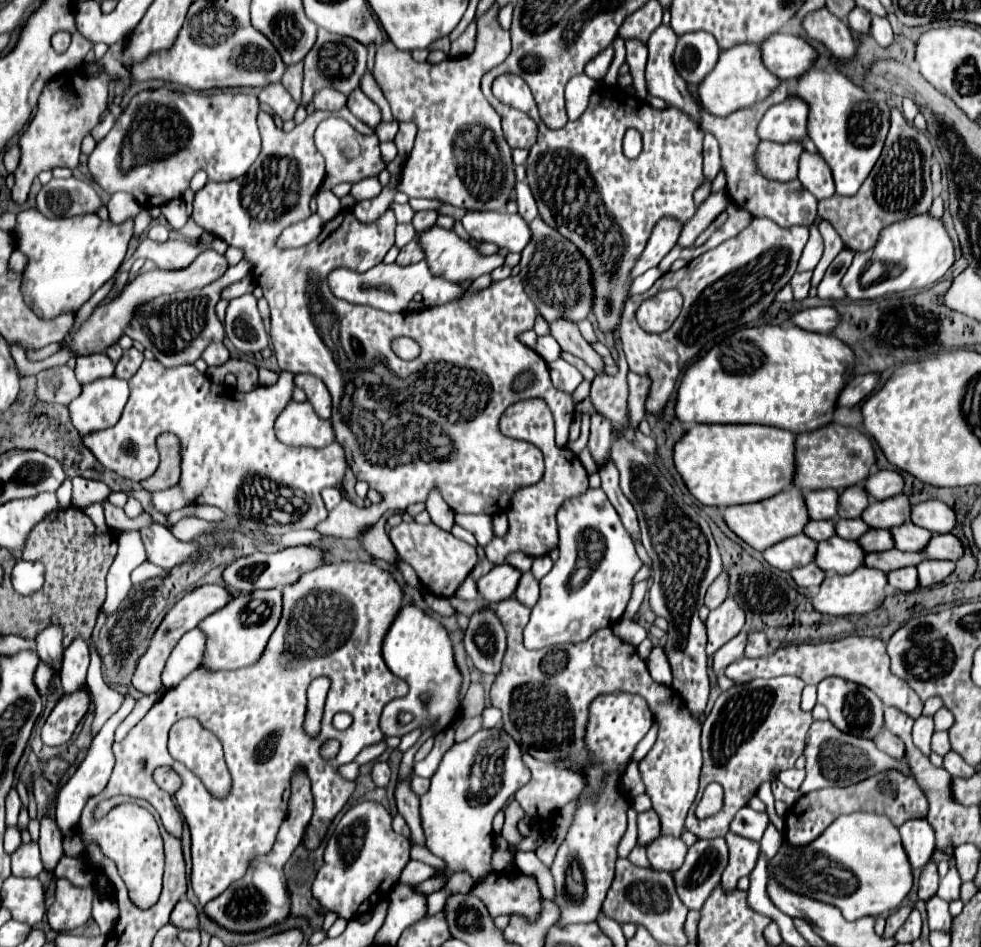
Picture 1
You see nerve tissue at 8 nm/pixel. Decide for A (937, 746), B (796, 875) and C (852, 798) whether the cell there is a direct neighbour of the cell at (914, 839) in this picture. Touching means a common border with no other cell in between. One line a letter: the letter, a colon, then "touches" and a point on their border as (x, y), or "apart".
A: apart
B: touches (904, 849)
C: touches (911, 819)

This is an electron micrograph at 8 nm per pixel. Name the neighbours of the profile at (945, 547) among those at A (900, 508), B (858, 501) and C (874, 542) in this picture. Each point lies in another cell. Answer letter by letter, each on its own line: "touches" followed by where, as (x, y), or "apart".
A: apart
B: apart
C: apart

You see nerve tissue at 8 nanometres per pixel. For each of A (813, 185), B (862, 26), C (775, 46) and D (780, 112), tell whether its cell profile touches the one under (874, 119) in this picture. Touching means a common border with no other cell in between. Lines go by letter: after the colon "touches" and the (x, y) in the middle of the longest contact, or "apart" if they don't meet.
A: touches (830, 170)
B: apart
C: touches (802, 74)
D: touches (805, 120)

